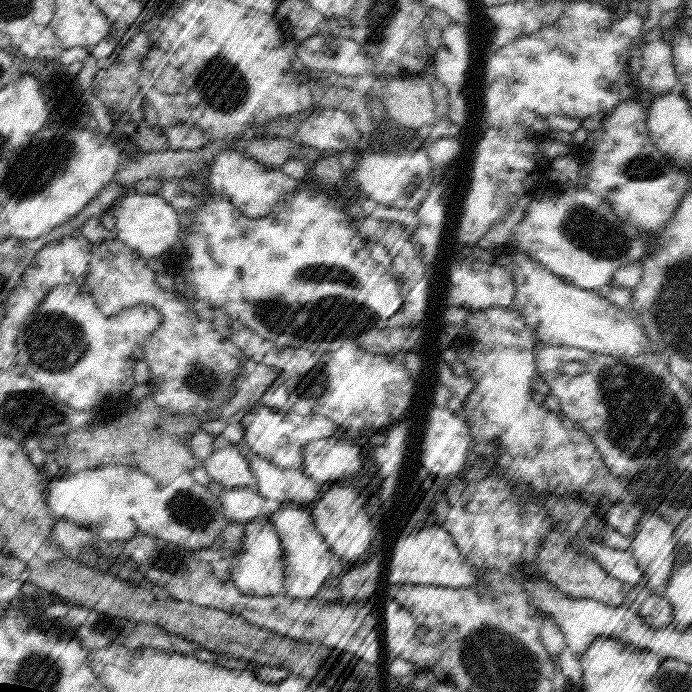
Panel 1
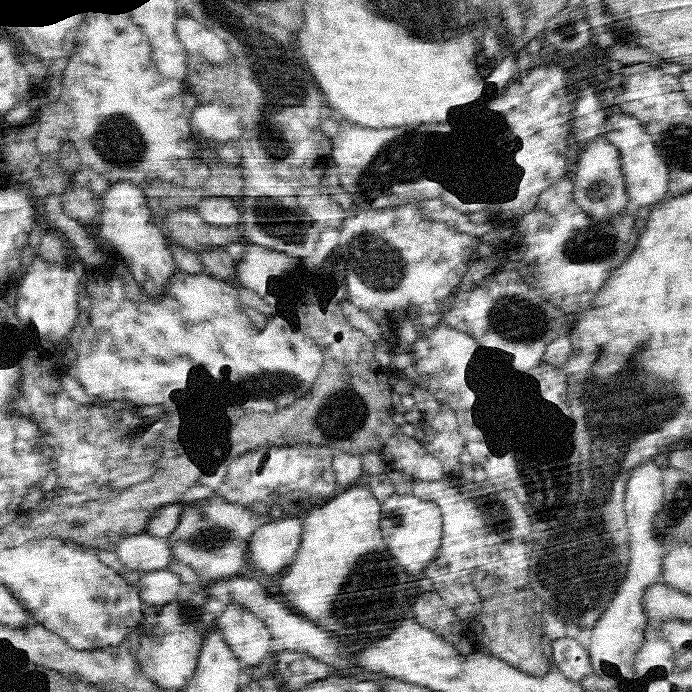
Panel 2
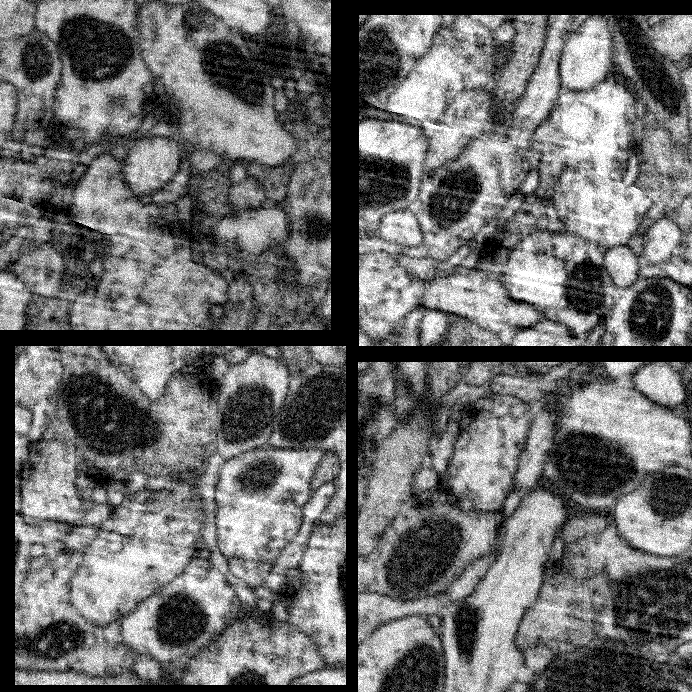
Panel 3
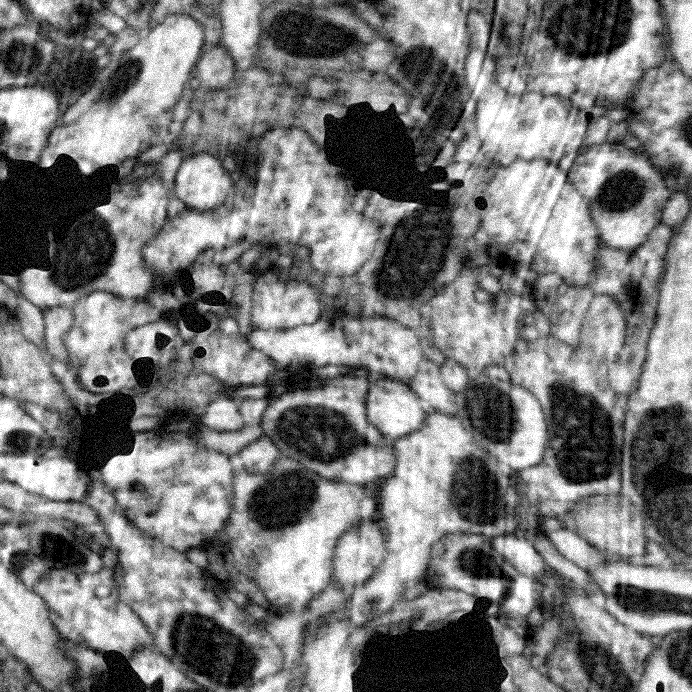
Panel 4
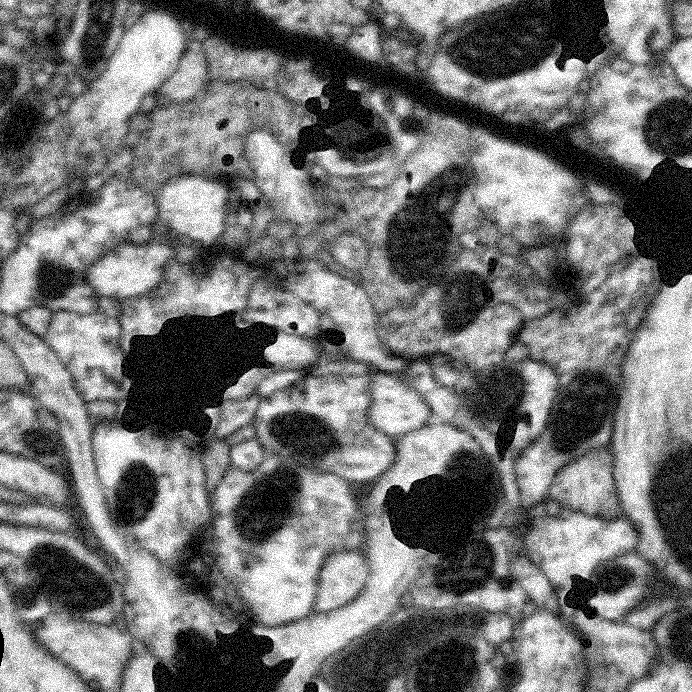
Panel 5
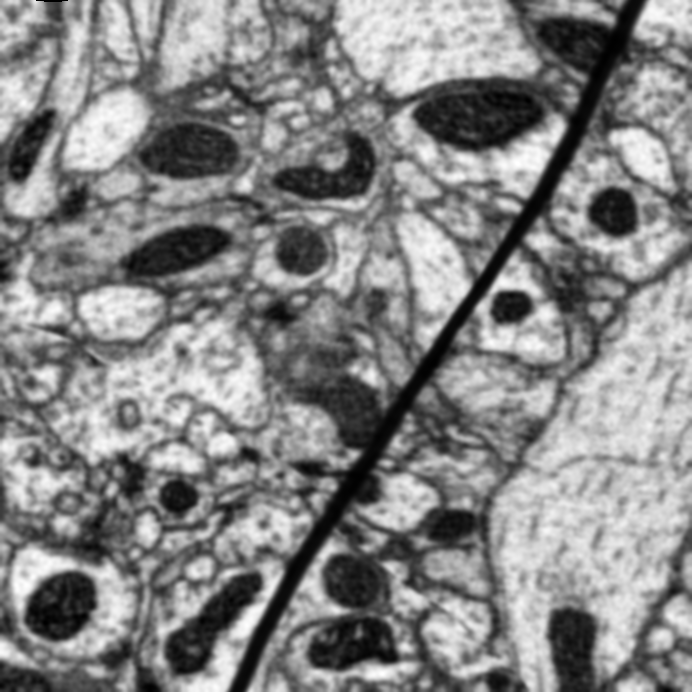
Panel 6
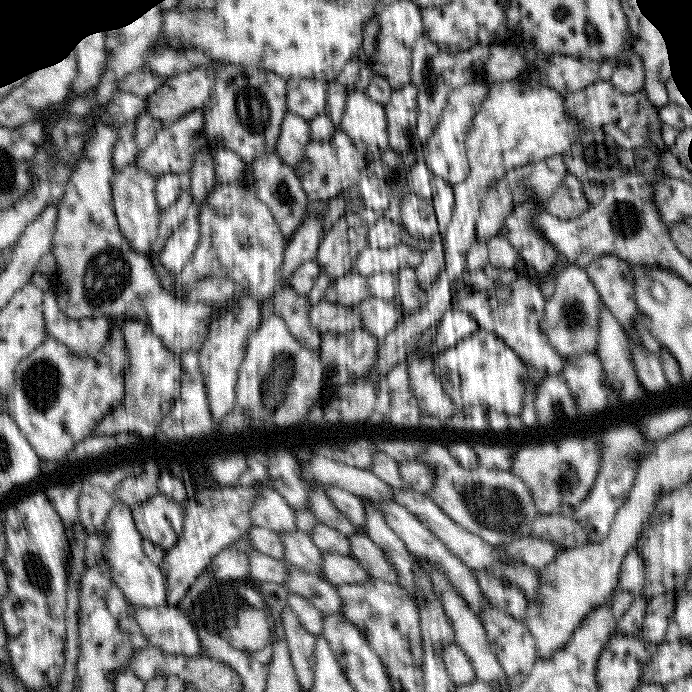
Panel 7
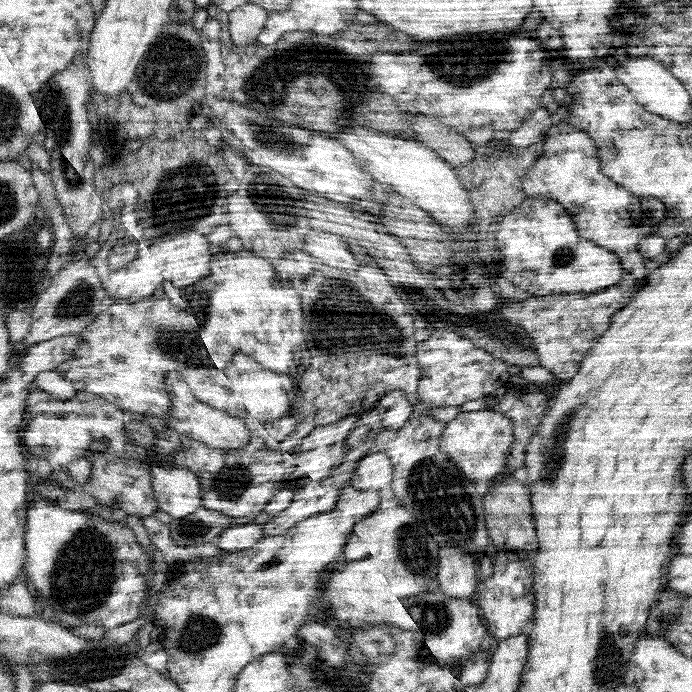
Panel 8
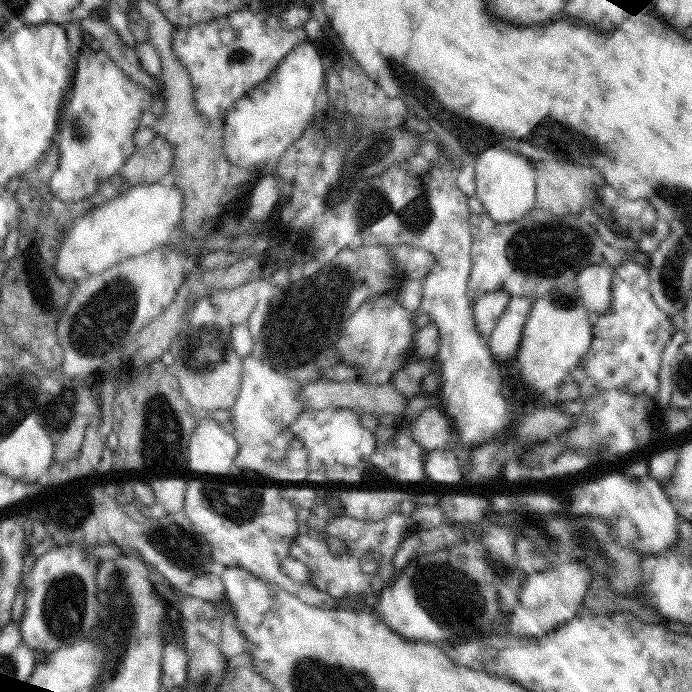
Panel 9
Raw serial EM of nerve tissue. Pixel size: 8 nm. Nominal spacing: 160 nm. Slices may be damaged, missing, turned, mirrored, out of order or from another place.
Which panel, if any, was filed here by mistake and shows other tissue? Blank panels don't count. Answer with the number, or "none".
7

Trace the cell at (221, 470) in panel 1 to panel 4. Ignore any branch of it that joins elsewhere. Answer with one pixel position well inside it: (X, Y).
(225, 415)

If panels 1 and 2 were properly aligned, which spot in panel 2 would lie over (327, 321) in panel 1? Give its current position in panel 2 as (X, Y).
(277, 391)

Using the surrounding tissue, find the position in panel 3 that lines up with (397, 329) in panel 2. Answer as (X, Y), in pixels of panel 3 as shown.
(177, 493)

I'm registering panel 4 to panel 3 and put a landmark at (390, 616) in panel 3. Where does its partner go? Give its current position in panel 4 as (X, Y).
(640, 687)

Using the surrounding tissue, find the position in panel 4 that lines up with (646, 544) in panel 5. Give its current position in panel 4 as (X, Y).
(661, 569)

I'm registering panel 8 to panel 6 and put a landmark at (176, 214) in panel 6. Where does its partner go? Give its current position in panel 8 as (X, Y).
(177, 154)

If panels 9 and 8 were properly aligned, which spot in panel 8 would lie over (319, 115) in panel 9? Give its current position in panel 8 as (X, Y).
(565, 294)

